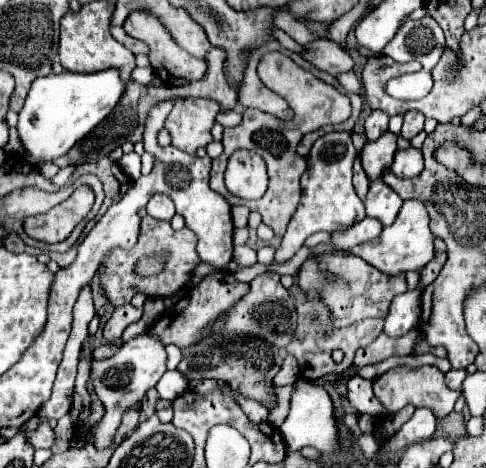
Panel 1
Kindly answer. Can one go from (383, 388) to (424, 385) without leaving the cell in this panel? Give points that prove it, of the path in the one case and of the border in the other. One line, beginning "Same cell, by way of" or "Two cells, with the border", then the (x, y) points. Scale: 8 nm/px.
Same cell, by way of (404, 383)

